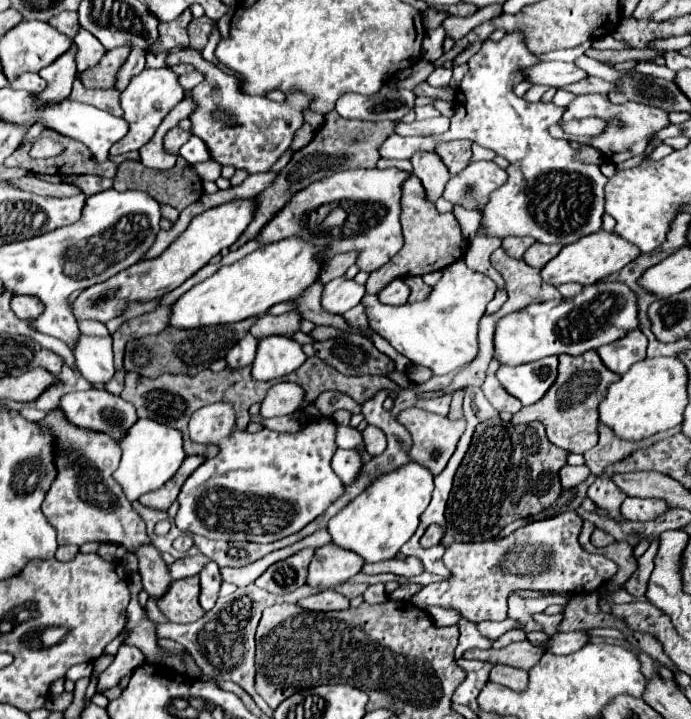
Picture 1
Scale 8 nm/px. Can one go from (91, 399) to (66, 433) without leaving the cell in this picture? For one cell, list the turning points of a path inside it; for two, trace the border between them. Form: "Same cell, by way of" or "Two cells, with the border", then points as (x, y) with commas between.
Two cells, with the border (60, 407), (61, 411), (64, 411), (65, 419), (68, 419), (69, 423), (85, 428), (87, 431), (105, 432), (105, 435), (111, 436), (118, 443)

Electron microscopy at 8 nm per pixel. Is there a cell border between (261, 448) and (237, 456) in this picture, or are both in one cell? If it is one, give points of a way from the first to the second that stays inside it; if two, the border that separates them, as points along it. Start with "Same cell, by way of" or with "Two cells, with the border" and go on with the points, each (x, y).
Same cell, by way of (249, 457)

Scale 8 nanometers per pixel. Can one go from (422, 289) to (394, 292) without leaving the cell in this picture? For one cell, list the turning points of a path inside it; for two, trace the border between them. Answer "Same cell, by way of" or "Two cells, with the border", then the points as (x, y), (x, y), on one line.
Two cells, with the border (406, 280), (411, 290), (407, 303)

